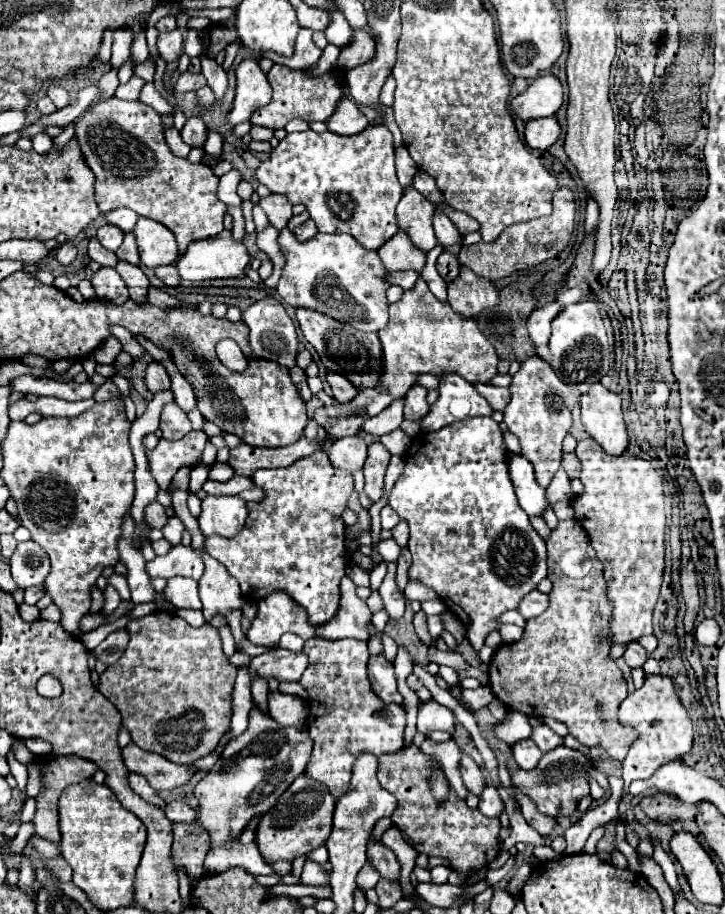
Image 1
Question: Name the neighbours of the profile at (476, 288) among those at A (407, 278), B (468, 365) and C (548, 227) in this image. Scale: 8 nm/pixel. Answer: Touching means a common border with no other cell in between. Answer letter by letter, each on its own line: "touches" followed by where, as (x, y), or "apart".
A: apart
B: touches (458, 313)
C: touches (476, 274)

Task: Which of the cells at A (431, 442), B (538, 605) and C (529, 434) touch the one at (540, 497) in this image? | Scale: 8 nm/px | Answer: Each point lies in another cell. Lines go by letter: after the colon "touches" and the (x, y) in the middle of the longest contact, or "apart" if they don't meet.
A: touches (514, 487)
B: apart
C: touches (534, 471)

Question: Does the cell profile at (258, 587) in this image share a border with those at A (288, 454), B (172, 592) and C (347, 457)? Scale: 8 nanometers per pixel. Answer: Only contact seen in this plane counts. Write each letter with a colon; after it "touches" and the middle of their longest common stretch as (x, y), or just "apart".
A: touches (285, 466)
B: apart
C: touches (334, 465)

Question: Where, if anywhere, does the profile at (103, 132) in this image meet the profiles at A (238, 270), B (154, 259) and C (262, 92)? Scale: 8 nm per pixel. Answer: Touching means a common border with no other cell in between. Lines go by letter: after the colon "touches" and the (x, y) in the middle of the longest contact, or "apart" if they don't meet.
A: touches (201, 239)
B: touches (166, 228)
C: apart

